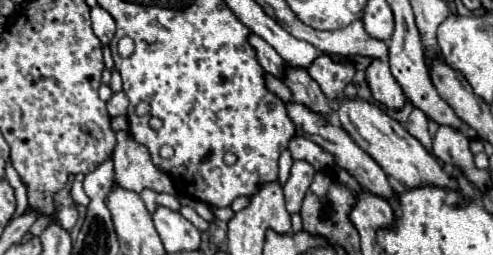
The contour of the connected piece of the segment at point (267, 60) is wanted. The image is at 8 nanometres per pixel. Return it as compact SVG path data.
M248 34L248 42L254 48L260 66L266 72L270 72L270 74L280 78L280 66L284 66L284 60L278 56L278 52L268 42L264 42L260 36L256 36L256 34Z

